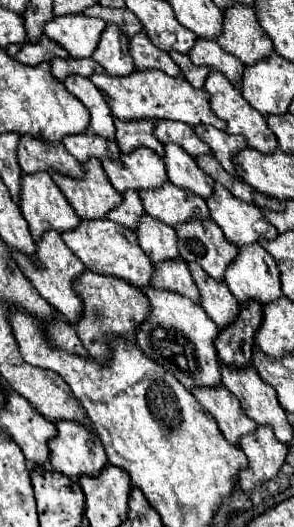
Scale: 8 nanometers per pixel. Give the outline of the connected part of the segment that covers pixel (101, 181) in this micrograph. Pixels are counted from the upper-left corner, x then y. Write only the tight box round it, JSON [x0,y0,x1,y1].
[51,158,123,220]

